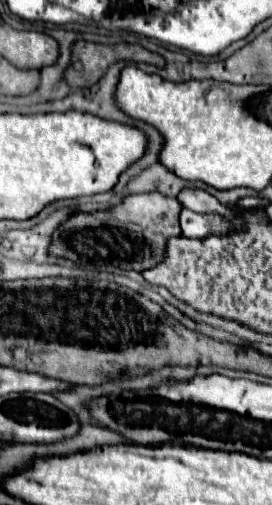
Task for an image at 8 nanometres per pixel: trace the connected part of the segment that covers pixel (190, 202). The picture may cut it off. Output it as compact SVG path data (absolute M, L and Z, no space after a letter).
M184 188L178 194L178 201L183 208L194 212L218 212L218 214L228 214L228 210L206 190L200 188Z

